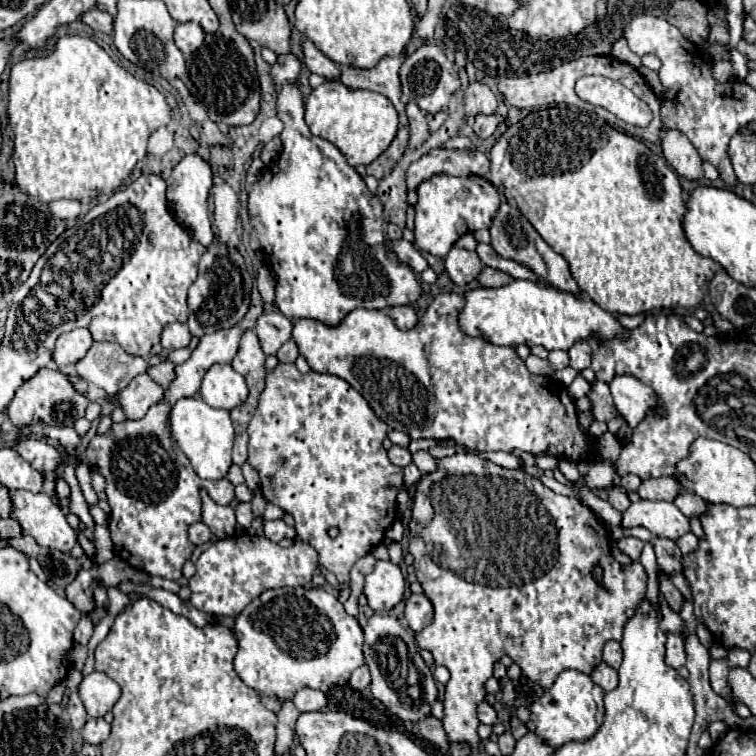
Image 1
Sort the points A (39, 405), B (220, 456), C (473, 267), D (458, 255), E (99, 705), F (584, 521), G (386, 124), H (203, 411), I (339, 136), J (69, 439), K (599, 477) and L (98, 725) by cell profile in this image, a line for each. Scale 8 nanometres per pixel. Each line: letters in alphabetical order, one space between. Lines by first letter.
A
B H
C D
E
F
G I
J
K
L

